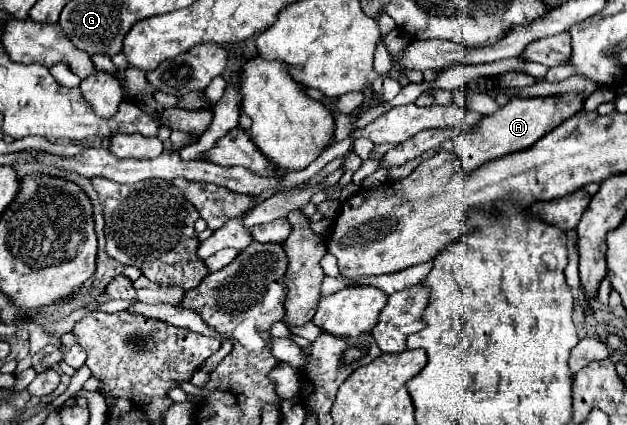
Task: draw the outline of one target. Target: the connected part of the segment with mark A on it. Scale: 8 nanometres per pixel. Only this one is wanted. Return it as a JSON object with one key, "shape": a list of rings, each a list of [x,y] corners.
{"shape":[[[567,93],[567,95],[557,95],[557,97],[535,97],[535,99],[509,99],[507,105],[503,105],[499,111],[493,115],[487,115],[479,121],[477,129],[471,133],[461,133],[453,139],[455,151],[461,159],[461,167],[465,173],[475,171],[487,161],[505,157],[515,151],[529,149],[533,143],[537,143],[543,135],[547,135],[551,129],[561,125],[565,119],[581,111],[583,99],[577,93]]]}

